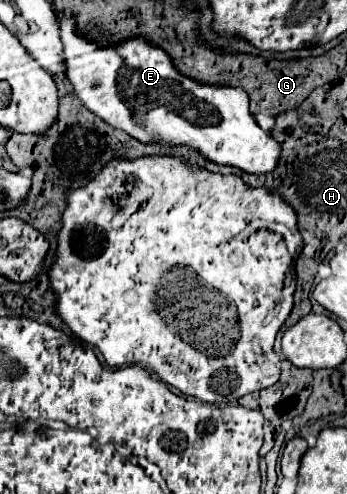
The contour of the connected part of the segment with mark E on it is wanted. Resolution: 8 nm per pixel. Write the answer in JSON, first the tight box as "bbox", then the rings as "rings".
{"bbox":[59,17,281,175],"rings":[[[59,17],[63,55],[67,65],[67,81],[73,85],[75,97],[97,117],[107,121],[111,127],[125,131],[133,139],[145,145],[161,145],[161,147],[181,147],[187,145],[195,149],[203,159],[213,161],[217,165],[231,165],[249,175],[267,175],[271,173],[281,155],[281,145],[265,133],[249,111],[249,97],[239,87],[217,87],[217,85],[199,85],[189,77],[177,73],[171,59],[163,53],[163,49],[155,49],[155,45],[147,43],[141,37],[127,39],[115,47],[97,47],[85,37],[79,37],[75,31],[75,21],[71,17]]]}

